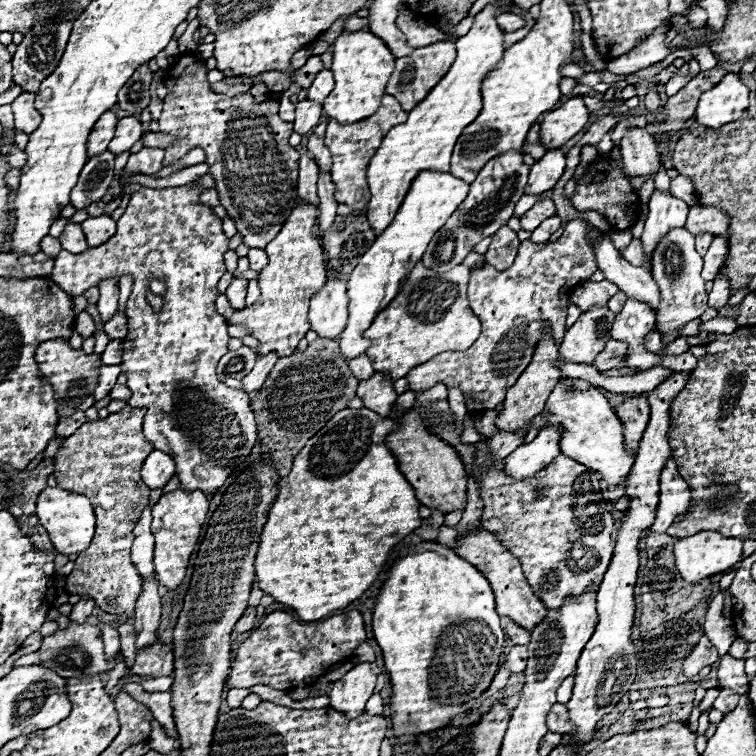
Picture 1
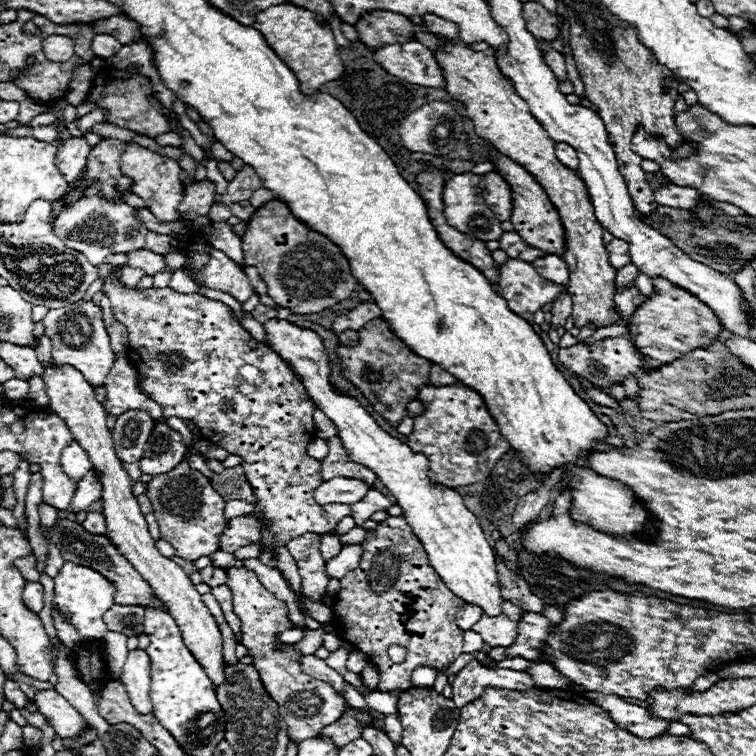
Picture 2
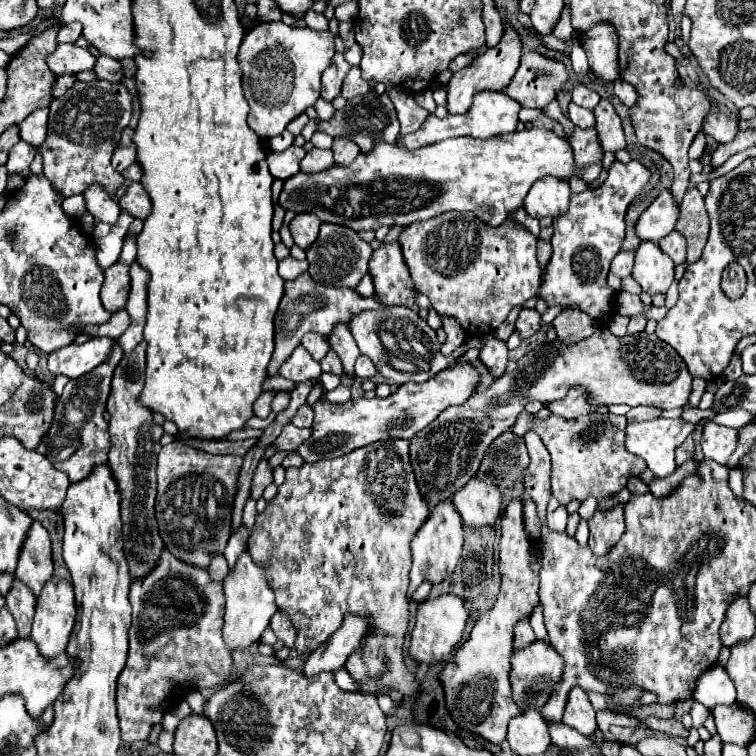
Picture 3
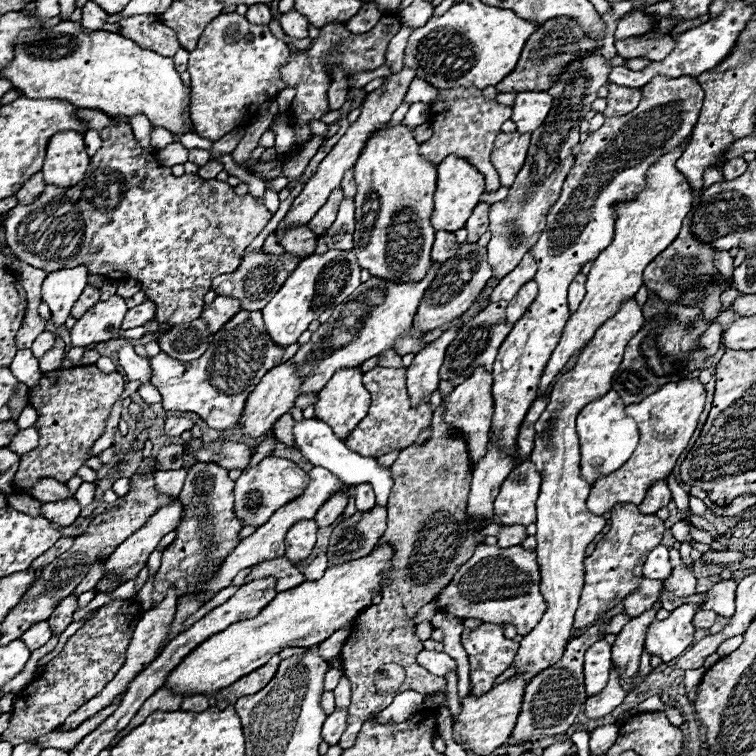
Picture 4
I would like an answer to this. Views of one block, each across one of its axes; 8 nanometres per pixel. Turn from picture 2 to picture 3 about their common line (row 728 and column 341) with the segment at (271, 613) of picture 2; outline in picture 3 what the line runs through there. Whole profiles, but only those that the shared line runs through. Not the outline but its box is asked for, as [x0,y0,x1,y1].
[268,272,384,376]

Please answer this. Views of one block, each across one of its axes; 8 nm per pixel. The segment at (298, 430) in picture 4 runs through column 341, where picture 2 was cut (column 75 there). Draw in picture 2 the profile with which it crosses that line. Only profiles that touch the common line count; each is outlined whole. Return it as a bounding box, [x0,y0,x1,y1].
[62,440,90,480]

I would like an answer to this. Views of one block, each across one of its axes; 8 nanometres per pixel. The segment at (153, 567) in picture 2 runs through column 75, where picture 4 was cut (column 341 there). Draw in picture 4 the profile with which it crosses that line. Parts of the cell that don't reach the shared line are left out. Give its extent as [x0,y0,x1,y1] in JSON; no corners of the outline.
[316,366,370,438]

